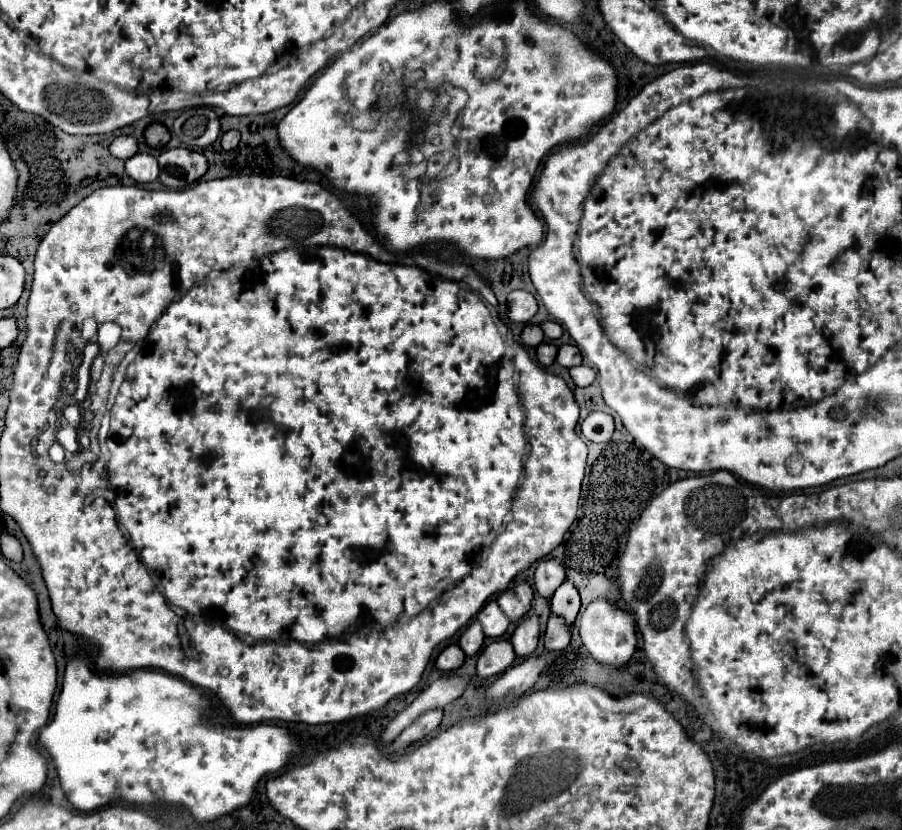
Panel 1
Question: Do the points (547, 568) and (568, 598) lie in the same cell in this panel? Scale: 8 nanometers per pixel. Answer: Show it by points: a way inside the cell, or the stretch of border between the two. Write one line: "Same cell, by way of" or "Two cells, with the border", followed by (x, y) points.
Two cells, with the border (549, 598), (552, 598), (554, 591), (556, 591), (556, 589), (560, 587), (560, 585), (565, 581), (566, 578)

